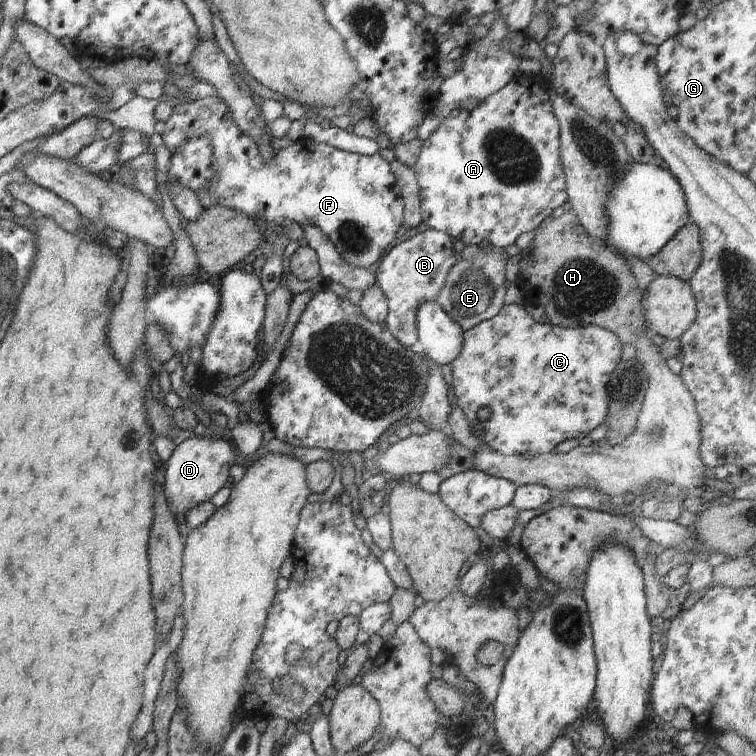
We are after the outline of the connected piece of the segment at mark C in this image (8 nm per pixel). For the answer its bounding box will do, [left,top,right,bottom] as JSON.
[451,304,623,456]

